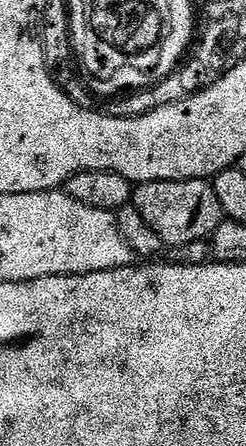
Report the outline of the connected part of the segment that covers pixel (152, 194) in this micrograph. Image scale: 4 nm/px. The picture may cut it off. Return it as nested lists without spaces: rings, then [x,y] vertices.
[[[148,180],[132,192],[132,207],[156,230],[163,242],[190,244],[201,236],[209,237],[220,223],[220,205],[209,183],[181,180]]]

